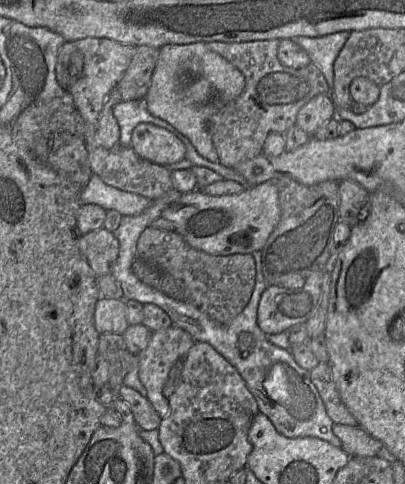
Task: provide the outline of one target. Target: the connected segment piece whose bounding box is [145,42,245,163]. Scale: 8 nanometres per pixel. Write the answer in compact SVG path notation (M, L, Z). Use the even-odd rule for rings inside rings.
M206 42L167 44L159 49L145 102L154 117L168 122L181 132L202 157L218 163L219 157L208 131L208 104L193 103L190 100L192 84L199 79L209 83L220 102L234 100L245 86L244 75L226 59L209 50Z

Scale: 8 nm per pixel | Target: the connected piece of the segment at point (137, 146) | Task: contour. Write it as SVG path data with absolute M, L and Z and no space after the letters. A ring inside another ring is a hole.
M150 123L138 124L132 132L133 150L143 159L169 166L186 156L186 147L172 132Z

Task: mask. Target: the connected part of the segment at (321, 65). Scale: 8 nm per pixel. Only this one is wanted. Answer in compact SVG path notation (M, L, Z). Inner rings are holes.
M341 31L321 37L300 36L292 38L309 55L311 62L317 66L329 86L329 94L334 88L334 63L340 51L353 31Z

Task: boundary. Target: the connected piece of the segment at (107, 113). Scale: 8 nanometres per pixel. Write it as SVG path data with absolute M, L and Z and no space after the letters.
M115 87L105 100L98 120L95 141L106 149L112 149L120 145L120 129L113 115L113 107L121 101L120 93Z

